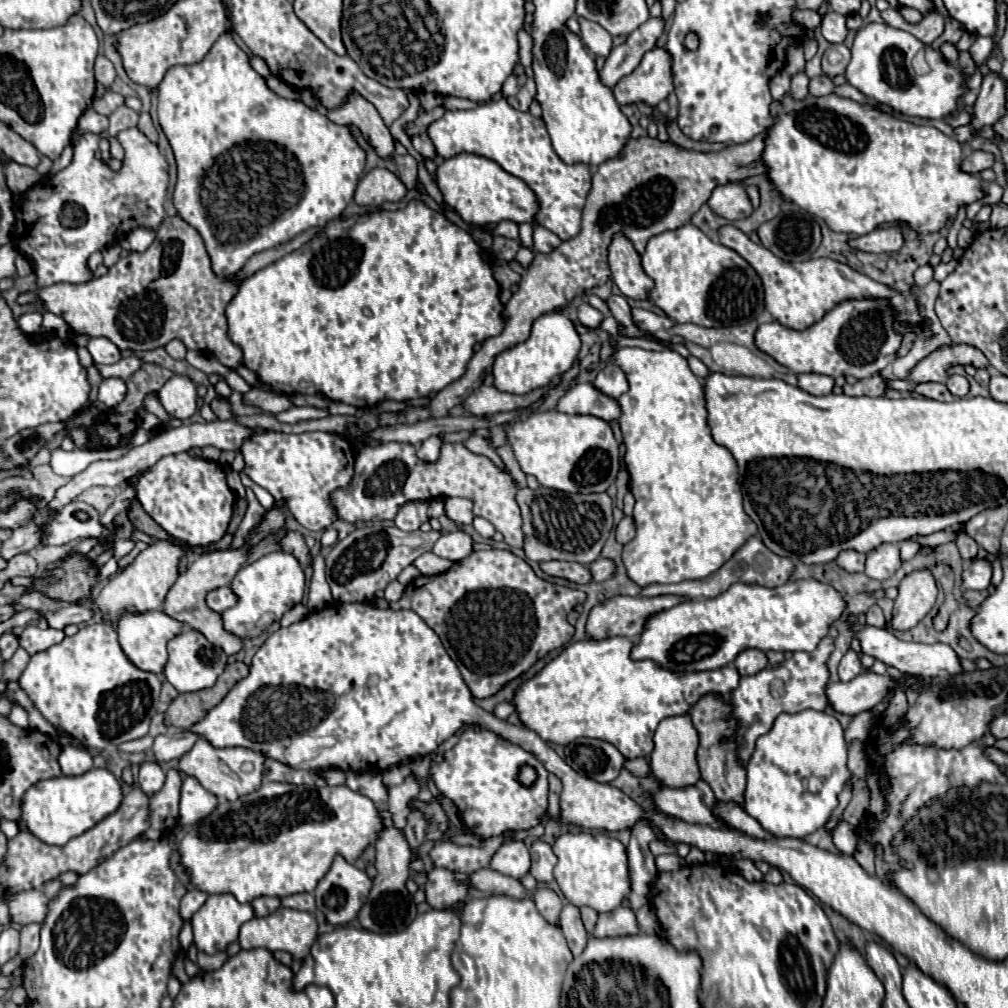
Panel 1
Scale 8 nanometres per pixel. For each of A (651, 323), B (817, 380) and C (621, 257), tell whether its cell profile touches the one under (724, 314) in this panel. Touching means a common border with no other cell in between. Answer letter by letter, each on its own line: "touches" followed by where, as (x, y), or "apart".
A: touches (671, 318)
B: apart
C: touches (646, 274)

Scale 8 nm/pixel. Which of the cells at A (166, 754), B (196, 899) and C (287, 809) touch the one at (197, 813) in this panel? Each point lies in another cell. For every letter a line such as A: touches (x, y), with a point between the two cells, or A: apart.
A: apart
B: apart
C: touches (206, 815)

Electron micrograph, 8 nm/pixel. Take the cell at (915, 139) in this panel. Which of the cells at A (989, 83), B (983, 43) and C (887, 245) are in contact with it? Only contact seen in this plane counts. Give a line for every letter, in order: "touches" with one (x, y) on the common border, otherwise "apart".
A: touches (959, 142)
B: apart
C: touches (873, 230)

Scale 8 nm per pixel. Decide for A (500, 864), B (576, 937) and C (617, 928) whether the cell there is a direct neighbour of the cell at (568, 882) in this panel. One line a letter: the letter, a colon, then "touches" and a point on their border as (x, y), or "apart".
A: apart
B: touches (573, 904)
C: touches (609, 910)

